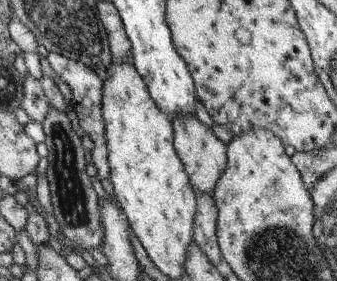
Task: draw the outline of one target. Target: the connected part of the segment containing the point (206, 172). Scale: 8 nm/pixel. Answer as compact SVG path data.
M177 115L170 123L173 129L172 145L191 186L195 188L195 192L211 196L212 188L226 164L225 145L195 115Z

